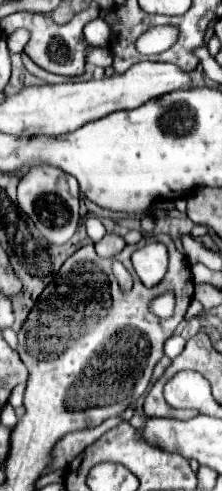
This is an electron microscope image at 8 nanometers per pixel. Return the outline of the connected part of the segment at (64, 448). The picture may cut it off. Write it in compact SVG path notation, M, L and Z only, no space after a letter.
M128 407L123 412L123 418L109 418L105 420L101 426L93 428L93 430L81 430L81 432L71 432L67 434L65 438L61 438L61 442L55 446L55 452L53 452L53 466L51 470L57 470L57 468L63 468L63 464L69 464L79 452L83 452L89 444L93 444L101 434L105 434L107 430L111 430L113 426L117 426L119 422L123 420L131 420L134 414L134 410Z

